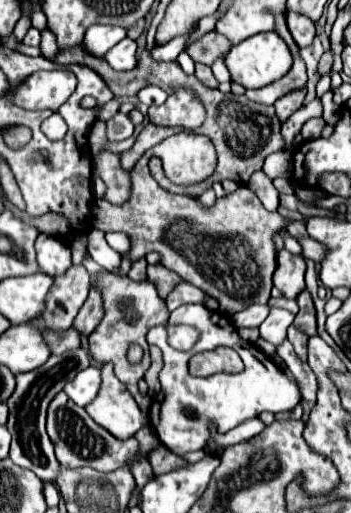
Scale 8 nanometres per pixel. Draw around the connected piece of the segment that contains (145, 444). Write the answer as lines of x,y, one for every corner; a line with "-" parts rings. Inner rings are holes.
144,426
144,428
136,434
136,440
140,442
140,454
142,454
142,456
146,456
146,454
158,444
158,438
156,438
156,434
152,432
150,426

